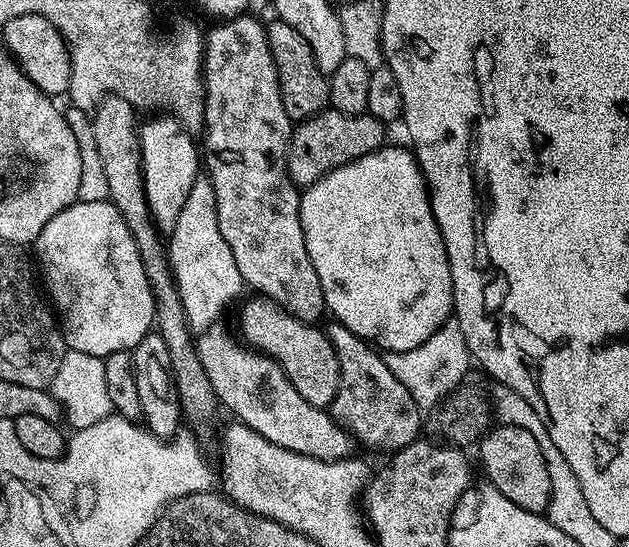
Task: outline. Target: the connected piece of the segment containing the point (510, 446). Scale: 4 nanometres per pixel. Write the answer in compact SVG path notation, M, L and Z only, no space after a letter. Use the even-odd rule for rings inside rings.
M498 424L480 438L478 449L487 475L486 480L501 491L501 495L505 495L511 503L517 503L519 507L530 513L546 512L549 495L552 493L549 469L537 439L533 438L529 431L512 425Z

